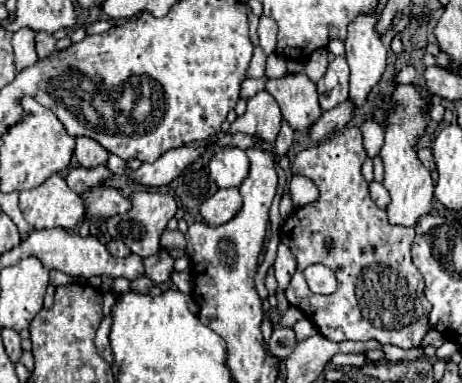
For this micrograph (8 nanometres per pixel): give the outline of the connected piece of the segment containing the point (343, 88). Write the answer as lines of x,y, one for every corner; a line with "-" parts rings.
346,55
336,57
332,63
328,63
324,77
318,81
322,111
330,111
332,107
348,99
348,79
350,79
350,69
346,63

